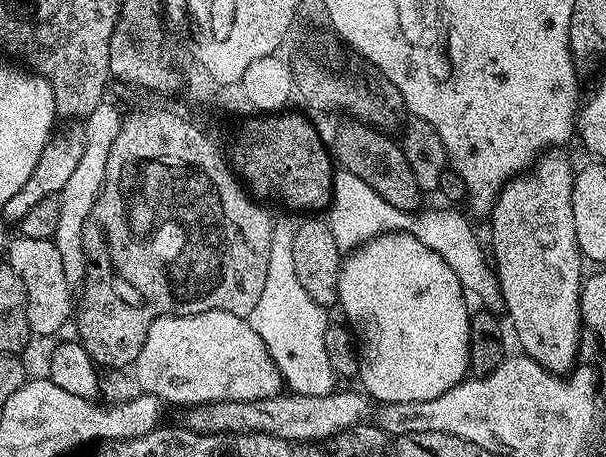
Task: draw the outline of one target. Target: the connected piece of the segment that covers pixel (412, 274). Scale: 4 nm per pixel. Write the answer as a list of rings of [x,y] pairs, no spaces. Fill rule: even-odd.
[[[400,229],[372,239],[342,260],[339,273],[338,306],[343,307],[346,322],[357,336],[357,379],[363,382],[362,390],[380,404],[433,401],[469,375],[472,312],[467,311],[465,288],[437,252],[405,232]]]

